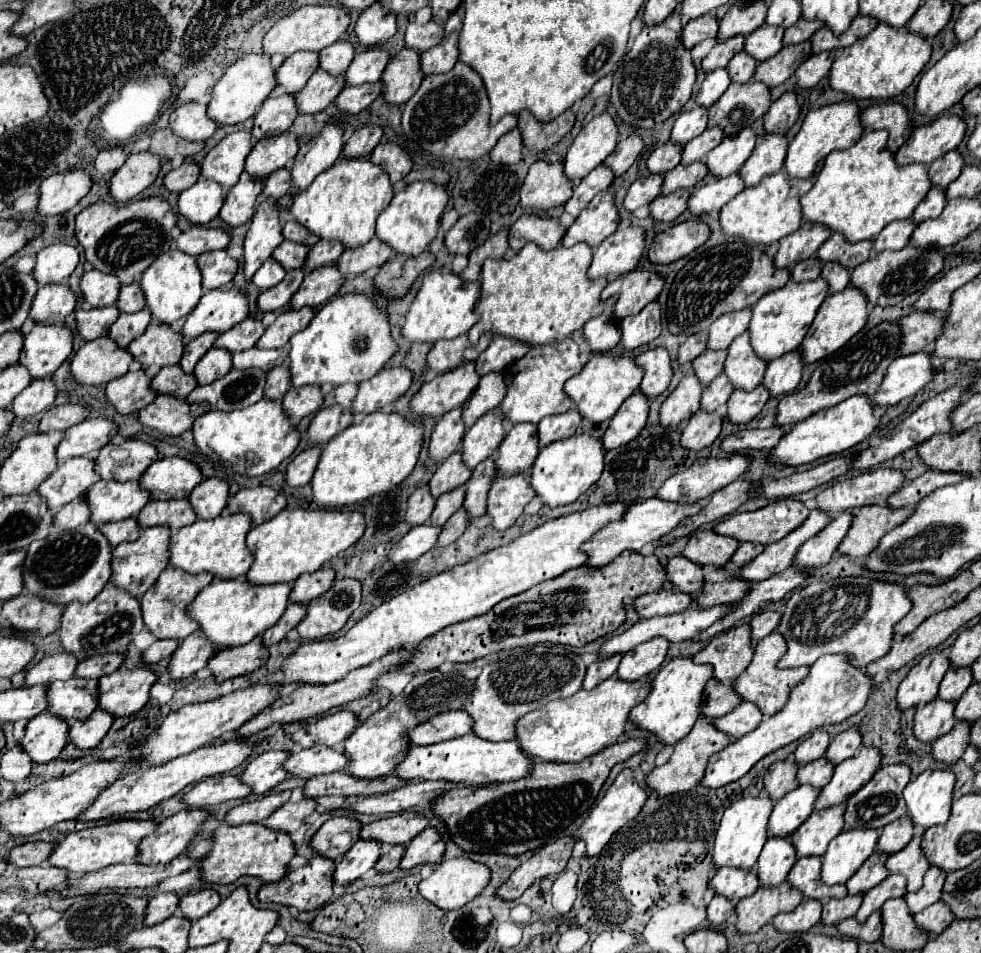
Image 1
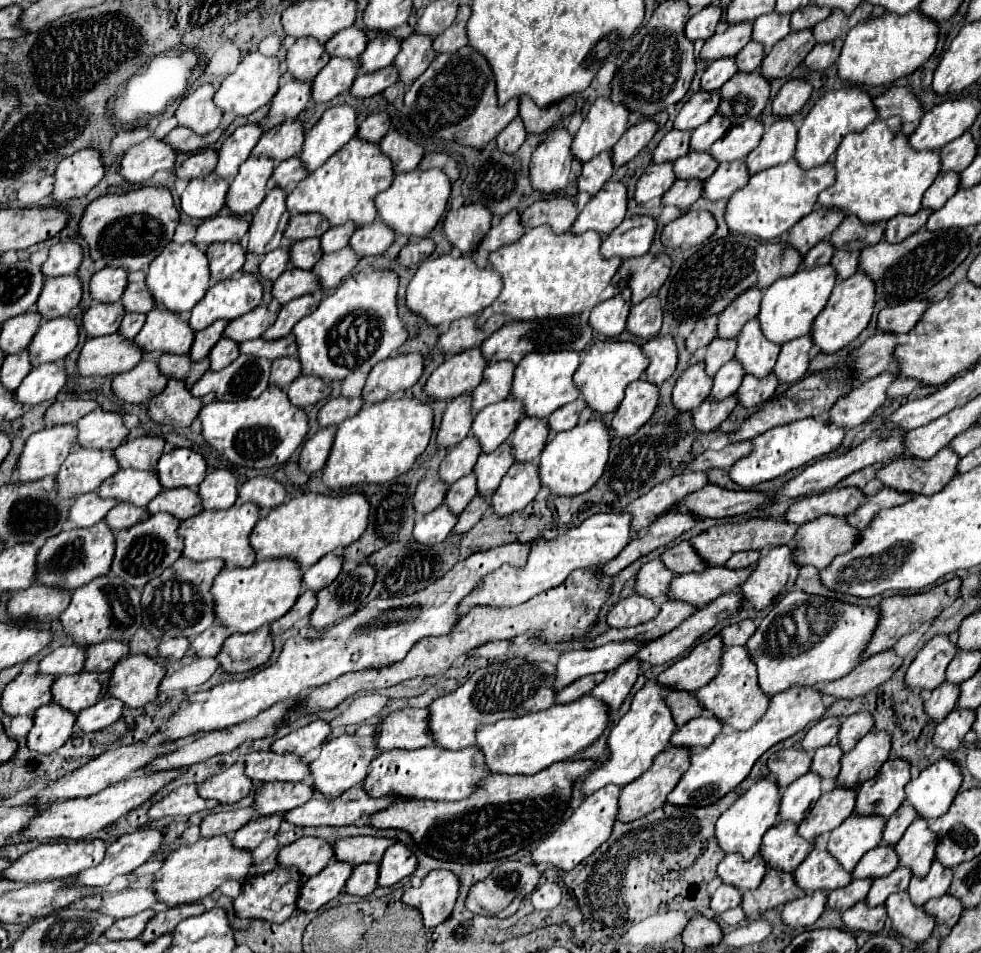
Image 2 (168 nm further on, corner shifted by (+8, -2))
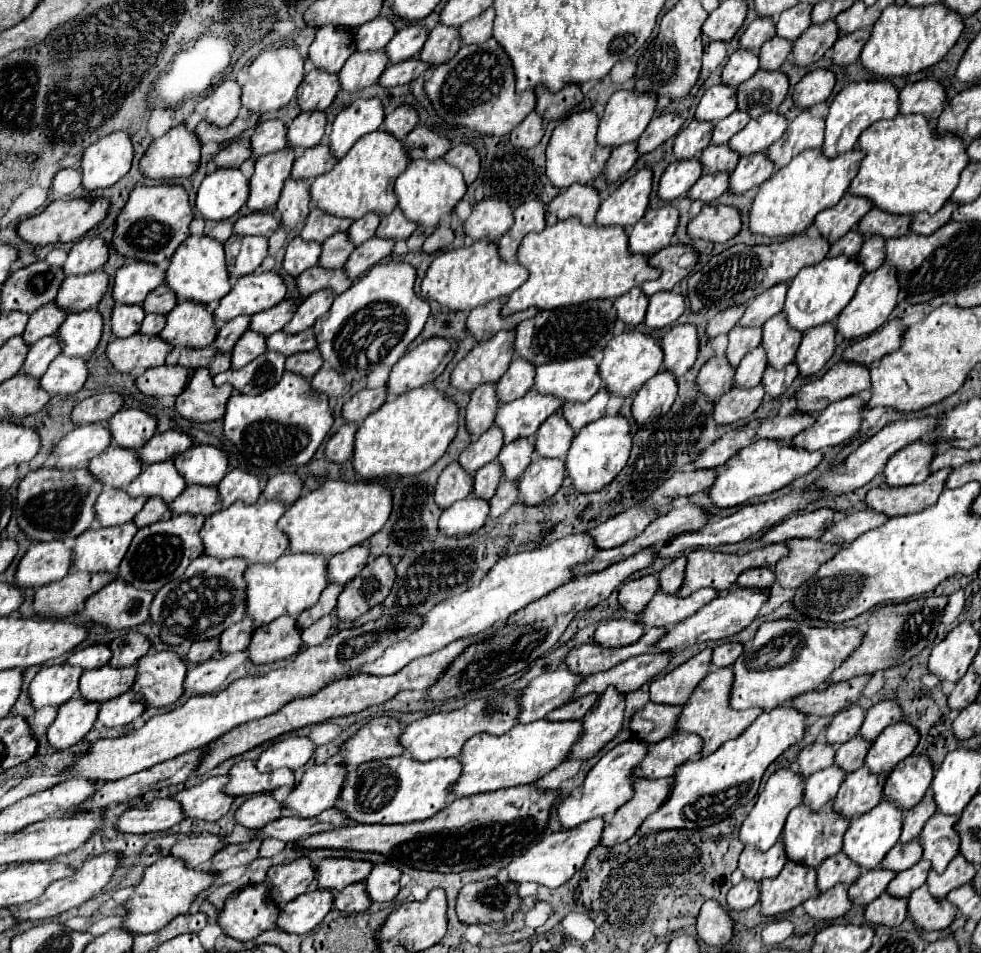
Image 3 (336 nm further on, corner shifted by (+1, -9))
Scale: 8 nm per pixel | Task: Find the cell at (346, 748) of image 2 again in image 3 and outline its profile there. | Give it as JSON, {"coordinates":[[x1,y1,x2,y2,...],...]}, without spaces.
{"coordinates":[[335,762,311,766,287,796,283,808,299,818,313,818,331,808,335,796,339,796,339,784,343,784,345,772,347,768]]}

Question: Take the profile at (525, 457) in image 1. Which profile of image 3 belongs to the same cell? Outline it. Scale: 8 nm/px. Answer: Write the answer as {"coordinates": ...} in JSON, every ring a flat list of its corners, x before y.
{"coordinates":[[555,412,549,416,535,436,535,452,547,458,565,458,567,450,575,438,575,430,571,430,563,412]]}

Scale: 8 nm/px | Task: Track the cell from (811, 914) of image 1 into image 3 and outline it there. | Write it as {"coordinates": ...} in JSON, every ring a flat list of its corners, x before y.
{"coordinates":[[835,884,827,892,821,892,815,898,809,898,803,904,805,912,817,920,835,920,853,908,853,902,847,896,845,884]]}

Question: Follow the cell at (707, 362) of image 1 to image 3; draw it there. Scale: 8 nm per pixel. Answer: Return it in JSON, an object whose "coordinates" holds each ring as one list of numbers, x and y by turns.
{"coordinates":[[735,326,729,332,729,346,727,346,727,358,733,366,739,364,739,360,757,348,763,338,763,328,749,328,749,326]]}

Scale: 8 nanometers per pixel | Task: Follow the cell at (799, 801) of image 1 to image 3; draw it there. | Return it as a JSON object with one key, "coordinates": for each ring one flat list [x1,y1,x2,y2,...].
{"coordinates":[[835,764,811,774,805,780,803,804,807,804,809,808,821,808,825,802,829,802,837,796,843,780,845,780,845,772]]}

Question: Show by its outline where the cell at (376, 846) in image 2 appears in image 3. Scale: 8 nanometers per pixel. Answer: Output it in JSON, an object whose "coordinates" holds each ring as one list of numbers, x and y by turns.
{"coordinates":[[325,858,321,864,315,868,317,872,317,886,319,890,343,890,349,884,363,882,373,864,371,862,361,862,361,860,347,860,347,858]]}

